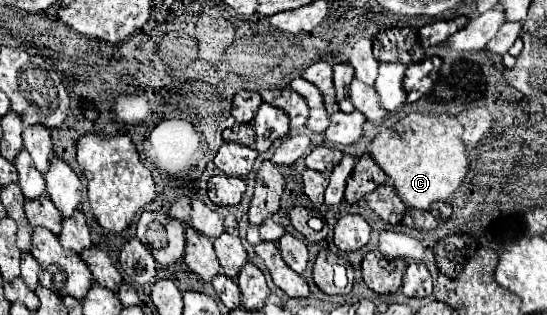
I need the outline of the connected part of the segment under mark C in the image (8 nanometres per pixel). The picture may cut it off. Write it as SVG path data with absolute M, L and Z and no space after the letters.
M408 114L402 120L398 120L396 124L392 124L390 128L384 128L382 132L378 132L372 138L372 142L370 142L370 156L388 174L392 186L396 188L396 194L400 196L400 200L408 208L428 210L430 204L434 204L438 200L450 202L452 194L456 192L456 188L466 178L466 172L468 172L468 152L466 152L462 140L460 140L460 136L462 136L462 126L458 124L456 118L450 118L446 114L440 114L440 116Z

